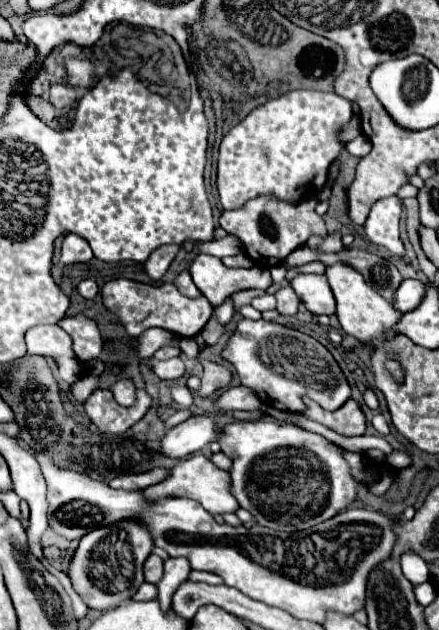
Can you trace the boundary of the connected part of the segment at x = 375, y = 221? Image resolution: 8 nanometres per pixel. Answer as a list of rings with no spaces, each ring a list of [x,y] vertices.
[[[388,196],[388,200],[378,200],[368,214],[364,224],[366,238],[376,244],[388,248],[394,256],[404,256],[404,244],[400,238],[400,216],[402,216],[402,200],[398,196]]]

